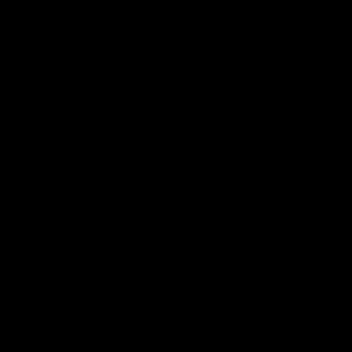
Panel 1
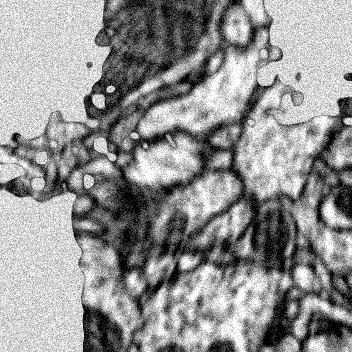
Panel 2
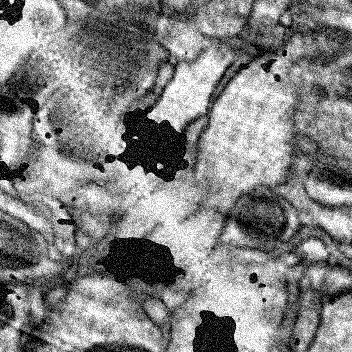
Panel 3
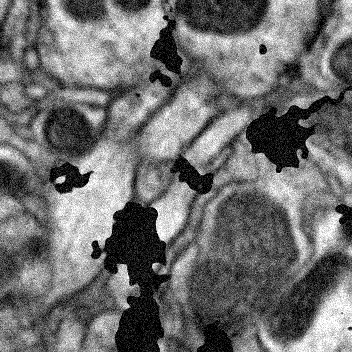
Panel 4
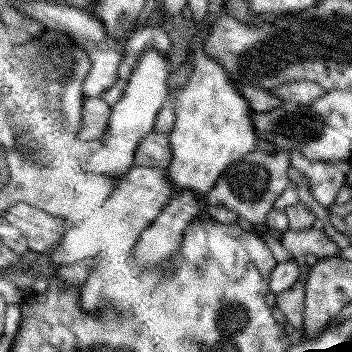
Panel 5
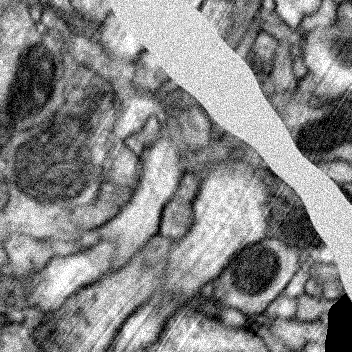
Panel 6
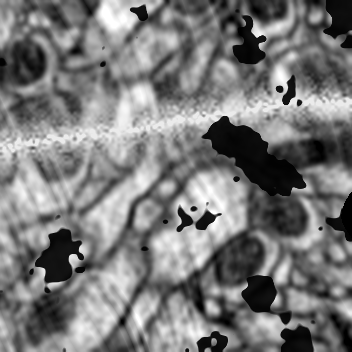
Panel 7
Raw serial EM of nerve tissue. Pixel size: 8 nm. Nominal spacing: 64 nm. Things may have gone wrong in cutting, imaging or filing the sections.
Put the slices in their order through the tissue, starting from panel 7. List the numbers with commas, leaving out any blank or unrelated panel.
7, 6, 5, 4, 3, 2

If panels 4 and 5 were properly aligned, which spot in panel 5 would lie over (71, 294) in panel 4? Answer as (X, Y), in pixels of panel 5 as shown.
(200, 28)

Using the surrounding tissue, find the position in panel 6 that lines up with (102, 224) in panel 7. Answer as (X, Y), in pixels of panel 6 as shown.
(123, 238)

